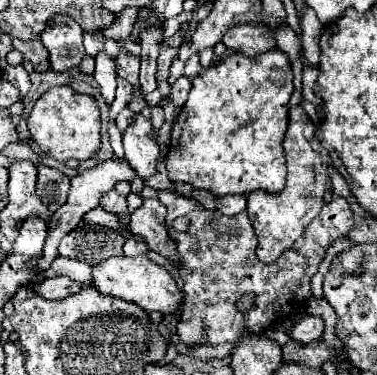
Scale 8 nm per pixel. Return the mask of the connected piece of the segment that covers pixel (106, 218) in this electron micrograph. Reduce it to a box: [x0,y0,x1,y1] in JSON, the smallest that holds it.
[84,207,120,229]

